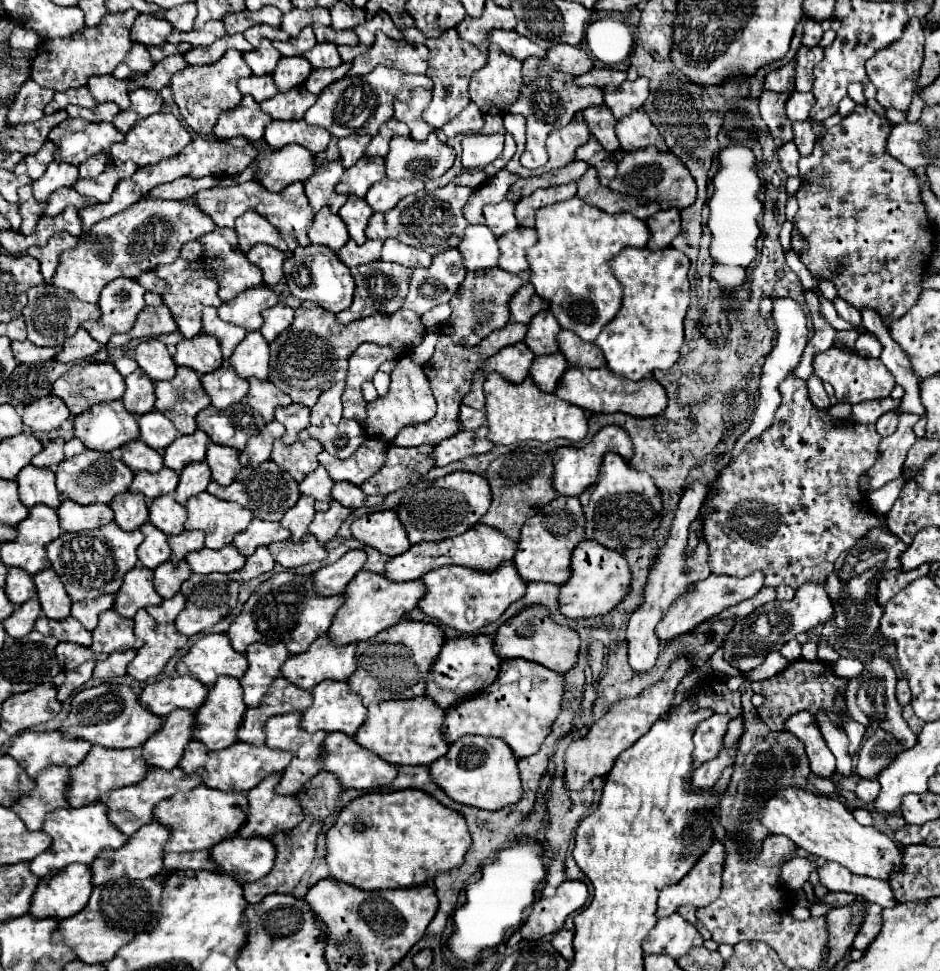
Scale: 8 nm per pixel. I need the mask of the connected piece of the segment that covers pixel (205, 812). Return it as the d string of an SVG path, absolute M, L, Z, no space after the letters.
M199 785L191 791L177 793L153 809L155 821L165 825L171 831L169 841L165 843L165 853L183 853L183 851L199 851L199 849L211 849L223 839L235 837L241 825L247 817L247 797L245 793L233 793L233 791L217 791L205 785Z

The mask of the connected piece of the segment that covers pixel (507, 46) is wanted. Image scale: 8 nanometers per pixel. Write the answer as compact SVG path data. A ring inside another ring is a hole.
M495 29L489 33L489 43L501 47L509 57L515 57L519 61L525 61L527 57L545 57L545 49L541 49L537 43L529 41L527 37L521 37L517 31L501 31Z

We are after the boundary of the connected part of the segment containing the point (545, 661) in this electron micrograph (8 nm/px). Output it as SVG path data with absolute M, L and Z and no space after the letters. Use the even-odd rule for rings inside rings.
M543 605L527 607L507 623L503 623L493 635L493 647L501 659L527 659L535 661L543 667L549 667L557 673L567 673L577 663L579 653L579 637L573 629L557 625L549 619L549 611Z

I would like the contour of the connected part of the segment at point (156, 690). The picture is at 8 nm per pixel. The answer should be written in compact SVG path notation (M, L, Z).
M163 677L151 685L147 685L139 693L139 703L145 705L147 711L165 717L173 709L181 707L187 711L197 711L207 697L207 687L197 679L183 677Z

